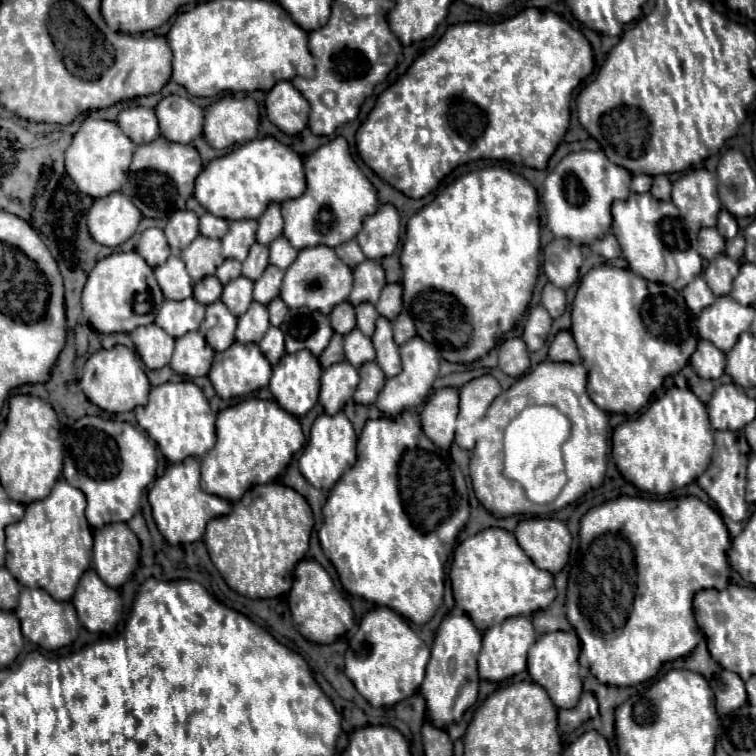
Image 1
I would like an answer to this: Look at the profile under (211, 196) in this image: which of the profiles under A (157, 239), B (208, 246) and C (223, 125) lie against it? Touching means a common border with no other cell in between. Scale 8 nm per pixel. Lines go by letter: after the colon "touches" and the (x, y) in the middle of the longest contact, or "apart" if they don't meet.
A: apart
B: apart
C: touches (246, 142)

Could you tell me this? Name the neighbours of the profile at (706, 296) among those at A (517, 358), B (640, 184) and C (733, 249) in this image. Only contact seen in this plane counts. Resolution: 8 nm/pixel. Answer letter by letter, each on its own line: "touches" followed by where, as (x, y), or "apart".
A: apart
B: apart
C: apart

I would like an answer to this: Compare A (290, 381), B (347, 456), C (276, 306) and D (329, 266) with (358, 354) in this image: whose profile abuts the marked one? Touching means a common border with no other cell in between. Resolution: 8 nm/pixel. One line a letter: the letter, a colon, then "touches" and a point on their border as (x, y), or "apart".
A: apart
B: apart
C: apart
D: apart

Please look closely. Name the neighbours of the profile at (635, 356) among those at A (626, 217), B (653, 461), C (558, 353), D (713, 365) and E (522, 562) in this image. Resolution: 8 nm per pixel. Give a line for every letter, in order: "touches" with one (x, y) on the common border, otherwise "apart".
A: touches (637, 274)
B: touches (647, 406)
C: touches (576, 345)
D: touches (693, 351)
E: apart

